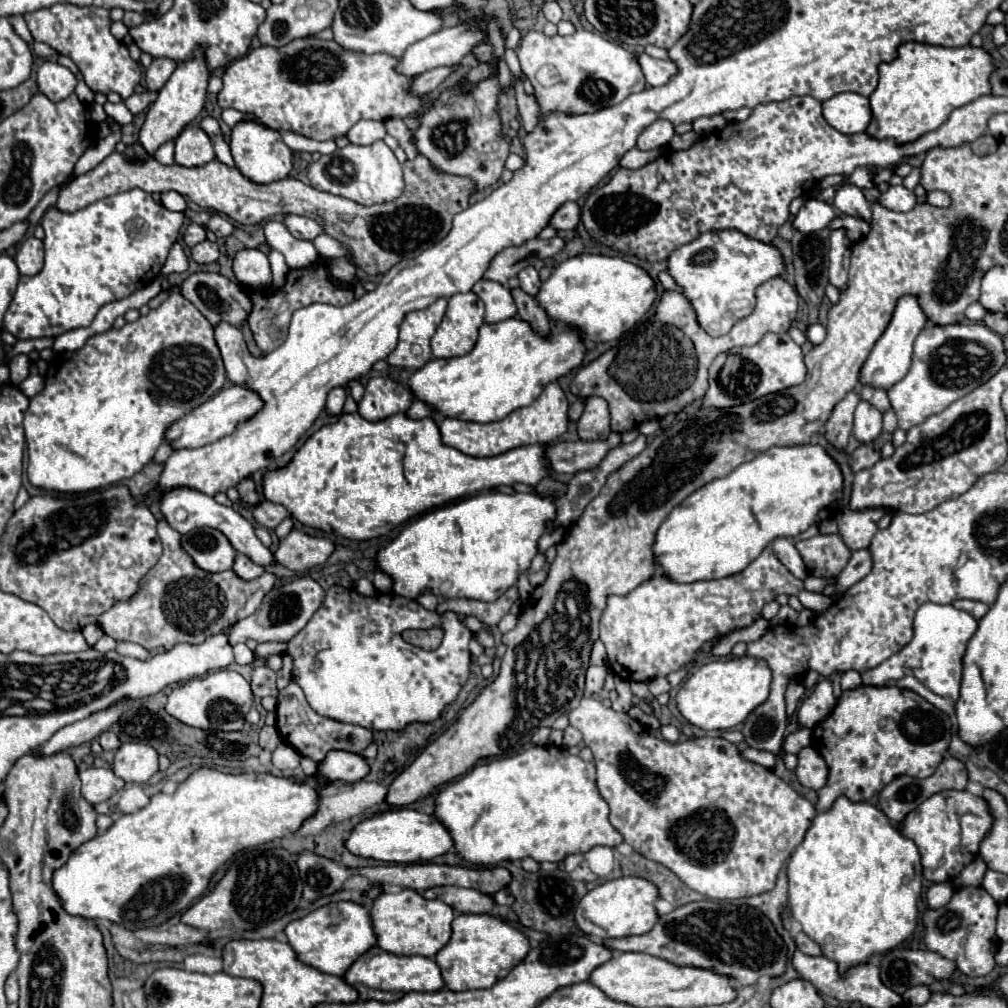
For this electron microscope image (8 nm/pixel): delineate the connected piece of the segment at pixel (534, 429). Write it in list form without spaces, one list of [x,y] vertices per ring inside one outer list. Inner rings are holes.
[[[550,382],[544,392],[526,408],[518,408],[510,412],[504,420],[490,422],[490,424],[476,424],[464,422],[456,418],[444,418],[440,422],[440,432],[444,444],[468,454],[468,456],[498,456],[518,446],[528,444],[550,444],[558,436],[568,430],[568,398],[558,382]]]

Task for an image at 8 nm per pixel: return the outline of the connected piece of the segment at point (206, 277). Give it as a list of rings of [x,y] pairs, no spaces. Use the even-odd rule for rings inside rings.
[[[196,272],[188,276],[182,282],[182,296],[186,296],[208,318],[212,326],[218,326],[220,322],[228,322],[232,326],[242,328],[242,322],[248,318],[252,310],[252,300],[250,300],[250,294],[244,290],[244,286],[240,284],[236,286],[232,280],[216,272]],[[236,292],[238,292],[238,298],[236,298]]]

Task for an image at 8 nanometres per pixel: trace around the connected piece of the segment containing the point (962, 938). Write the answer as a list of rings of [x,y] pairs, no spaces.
[[[976,886],[958,888],[946,906],[938,910],[928,910],[924,914],[922,918],[926,928],[924,942],[928,950],[938,952],[948,960],[954,960],[958,964],[958,970],[964,972],[966,976],[986,976],[996,966],[994,962],[994,952],[998,948],[996,916],[998,904],[984,888]]]

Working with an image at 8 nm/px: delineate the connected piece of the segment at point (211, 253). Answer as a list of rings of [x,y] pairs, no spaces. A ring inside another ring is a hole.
[[[204,240],[200,244],[196,244],[192,248],[192,258],[198,262],[198,264],[210,264],[210,262],[216,262],[220,256],[218,252],[218,244],[216,242],[210,242],[210,240]]]

